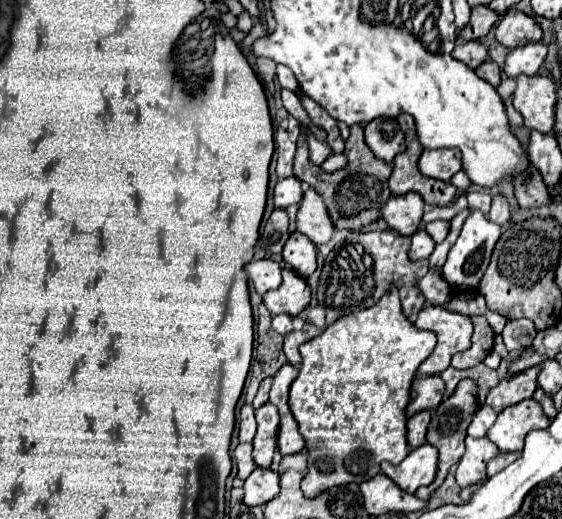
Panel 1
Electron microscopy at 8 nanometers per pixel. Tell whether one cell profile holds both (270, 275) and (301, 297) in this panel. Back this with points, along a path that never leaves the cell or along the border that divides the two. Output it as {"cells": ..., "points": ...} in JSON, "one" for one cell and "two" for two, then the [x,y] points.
{"cells":"two","points":[[263,296],[264,294],[266,294],[266,292],[269,292],[270,290],[276,290],[276,288],[280,287],[281,269],[283,266]]}

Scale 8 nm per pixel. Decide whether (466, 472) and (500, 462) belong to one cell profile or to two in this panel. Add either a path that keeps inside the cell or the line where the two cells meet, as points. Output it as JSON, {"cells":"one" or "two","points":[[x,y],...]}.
{"cells":"two","points":[[486,479],[486,464],[490,460],[492,460],[492,458],[495,458],[500,453]]}

